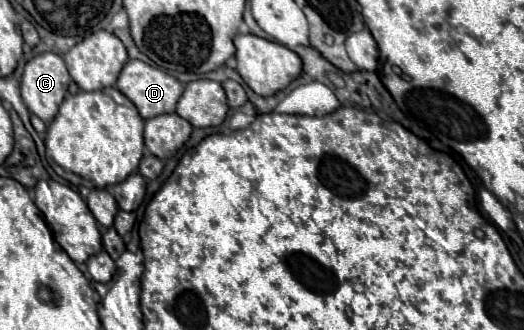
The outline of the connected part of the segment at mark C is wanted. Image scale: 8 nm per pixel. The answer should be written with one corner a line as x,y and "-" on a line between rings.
43,52
25,64
21,98
31,114
39,116
45,124
51,124
67,94
69,82
71,76
63,58
53,52

